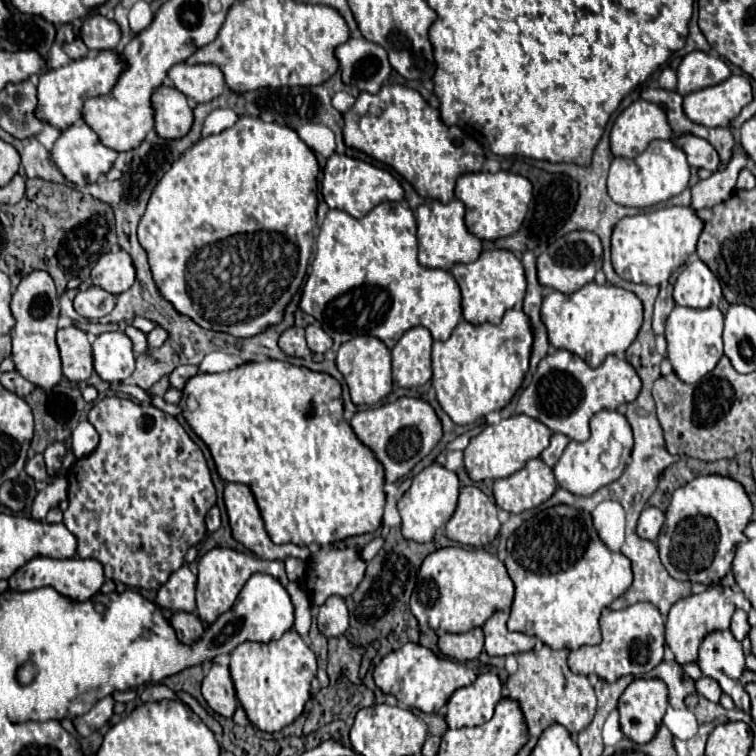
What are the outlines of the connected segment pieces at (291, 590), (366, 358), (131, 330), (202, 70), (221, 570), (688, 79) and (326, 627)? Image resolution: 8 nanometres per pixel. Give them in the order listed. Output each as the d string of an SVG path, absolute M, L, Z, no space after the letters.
M289 583L287 587L287 593L293 601L293 609L295 609L295 623L293 623L293 629L305 637L309 633L309 627L311 627L311 605L309 605L309 599L305 597L305 591L299 589L297 583Z
M359 335L343 343L337 351L337 369L341 371L355 405L375 405L391 393L391 351L377 337Z
M127 325L125 331L123 331L131 341L133 341L133 353L135 355L141 355L141 353L147 353L147 335L141 333L139 329L135 329L133 325Z
M177 63L169 69L167 75L173 81L175 89L179 89L195 103L207 103L225 91L223 73L215 65Z
M215 547L215 549L207 551L199 559L199 579L197 579L197 615L201 617L201 621L209 625L219 615L229 611L231 605L235 603L237 593L245 585L245 581L253 573L269 573L269 569L271 569L271 561L257 559L253 555L247 555L247 553L241 553L235 549Z
M691 51L677 67L677 93L687 95L697 89L705 89L725 81L731 75L729 65L717 55L703 51Z
M333 595L319 607L317 627L325 637L339 637L349 629L349 611L341 597Z

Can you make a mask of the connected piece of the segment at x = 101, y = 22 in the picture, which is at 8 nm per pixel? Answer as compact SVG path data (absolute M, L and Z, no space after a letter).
M91 15L83 21L81 39L89 49L97 49L97 51L115 49L121 39L121 29L115 21L103 15Z

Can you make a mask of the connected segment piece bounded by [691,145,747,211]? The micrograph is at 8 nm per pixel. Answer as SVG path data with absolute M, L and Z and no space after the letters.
M737 145L733 149L733 159L725 171L713 173L709 179L699 181L697 185L691 187L691 207L699 211L699 209L713 207L727 201L735 191L737 175L745 165L747 165L747 155L743 153L741 145Z

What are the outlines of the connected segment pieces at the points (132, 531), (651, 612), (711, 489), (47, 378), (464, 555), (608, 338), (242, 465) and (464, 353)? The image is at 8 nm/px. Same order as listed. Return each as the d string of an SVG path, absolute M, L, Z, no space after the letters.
M109 395L89 411L89 423L101 439L89 457L77 459L67 469L69 507L63 513L63 525L77 537L77 555L97 559L107 579L127 587L159 589L183 565L187 549L205 537L205 515L215 505L205 457L175 417L147 403Z
M635 603L621 611L603 609L601 613L603 641L593 647L579 647L569 653L569 667L573 673L595 673L603 681L617 681L623 675L643 677L663 661L665 649L665 621L653 603Z
M707 475L677 489L665 511L665 525L657 537L663 567L673 579L715 585L729 571L735 549L745 541L743 529L751 519L751 501L731 477Z
M33 271L31 275L23 277L19 287L13 293L11 313L17 325L11 329L13 339L13 363L15 369L31 381L39 389L53 389L61 379L61 359L59 349L55 343L57 333L57 319L59 319L59 297L55 293L55 283L47 271Z
M443 547L425 557L425 563L417 575L417 587L411 597L411 611L421 625L429 625L433 631L447 633L467 633L473 627L481 627L495 611L509 611L513 603L513 581L507 575L505 565L491 553L483 549L463 549L463 547Z
M593 281L593 283L587 283L585 287L581 287L579 291L571 293L571 295L563 295L559 291L547 293L543 297L543 305L541 305L541 321L547 327L547 339L553 347L571 351L571 353L579 355L587 365L599 367L607 355L625 353L627 347L635 341L639 327L641 327L641 321L643 321L643 305L637 299L637 295L631 291L625 291L625 289L609 285L609 283L597 285Z
M261 361L261 363L245 363L239 365L231 371L225 373L197 373L195 377L191 377L183 391L181 391L181 401L179 401L181 413L187 419L189 427L195 431L197 437L203 439L203 443L209 447L211 457L215 461L217 473L223 481L227 483L243 483L251 489L257 507L261 511L261 517L265 521L265 529L271 537L273 543L295 543L295 545L331 545L335 541L353 537L353 535L363 535L363 533L373 533L379 525L381 525L381 517L383 517L383 507L385 507L385 493L383 493L383 483L385 483L385 473L381 463L375 459L373 451L367 449L357 435L353 433L351 425L343 419L344 406L342 400L341 383L337 379L333 379L327 373L315 373L307 367L297 367L291 365L287 361Z
M509 309L499 325L491 325L491 323L471 325L467 321L461 321L447 341L433 343L431 385L437 393L437 401L439 401L441 409L457 425L469 425L469 423L483 419L491 411L501 411L513 399L513 395L517 393L517 389L523 383L523 377L529 369L531 345L533 345L533 331L531 331L527 315L521 309Z

